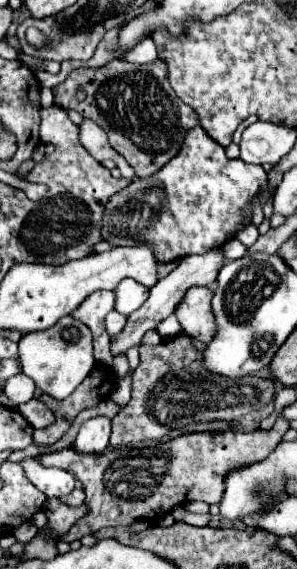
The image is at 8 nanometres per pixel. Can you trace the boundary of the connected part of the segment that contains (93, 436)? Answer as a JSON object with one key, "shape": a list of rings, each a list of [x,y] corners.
{"shape":[[[93,417],[85,421],[77,433],[73,449],[83,455],[99,455],[109,447],[111,421],[107,417]]]}

